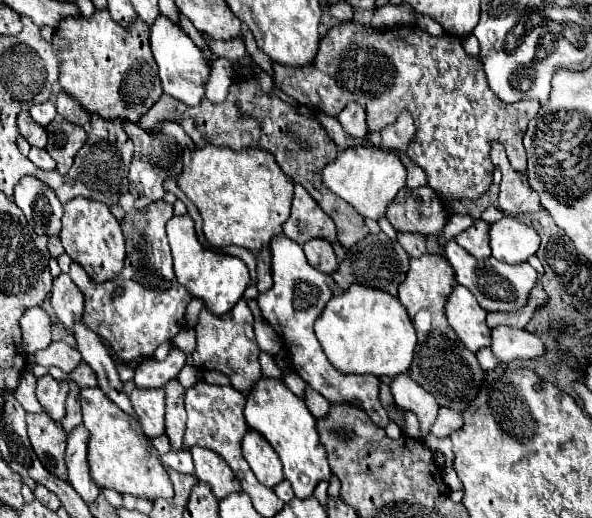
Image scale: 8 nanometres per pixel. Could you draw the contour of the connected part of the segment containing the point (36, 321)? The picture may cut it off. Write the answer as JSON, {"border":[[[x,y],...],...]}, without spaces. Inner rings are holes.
{"border":[[[41,306],[29,308],[21,318],[21,332],[23,332],[25,352],[33,354],[35,350],[47,348],[51,344],[51,318],[49,318],[49,314]]]}

